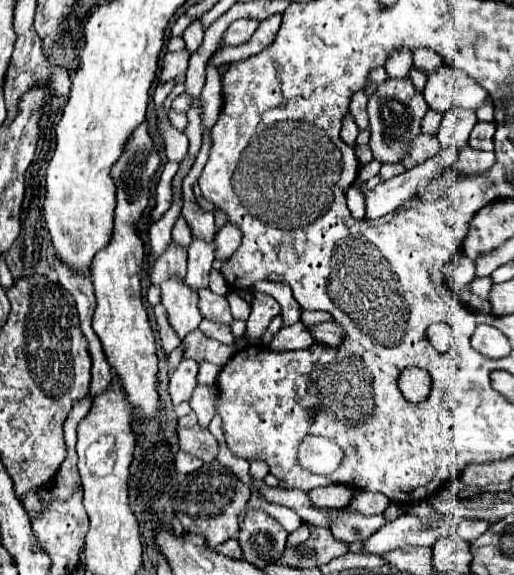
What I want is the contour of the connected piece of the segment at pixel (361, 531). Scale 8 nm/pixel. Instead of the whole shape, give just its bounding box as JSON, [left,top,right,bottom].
[323,505,385,543]

